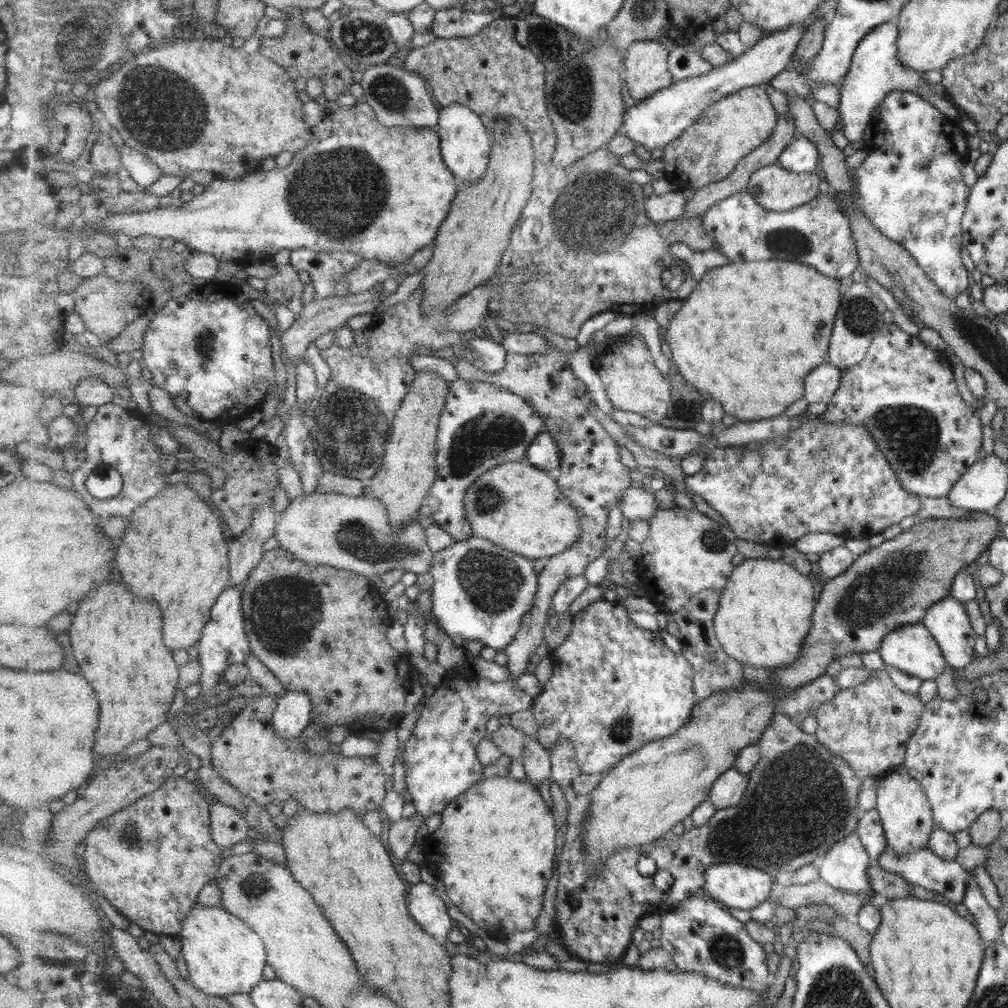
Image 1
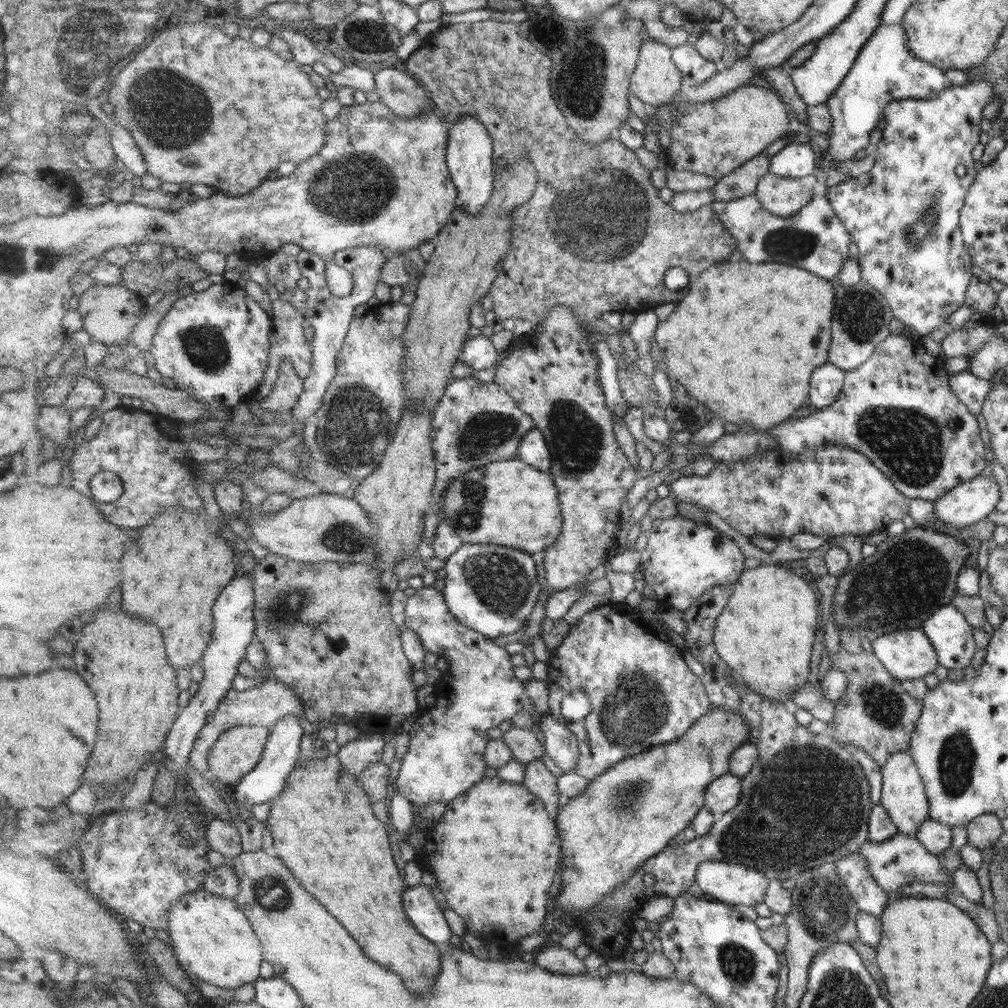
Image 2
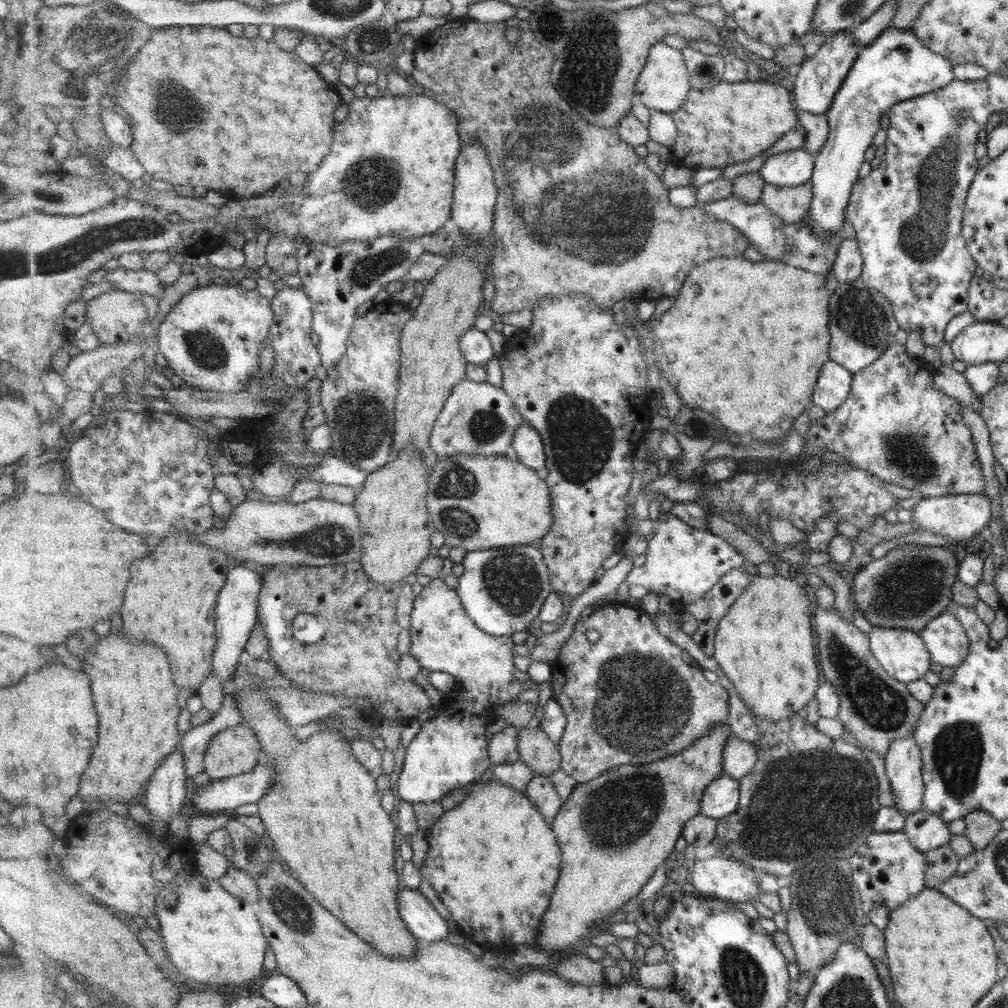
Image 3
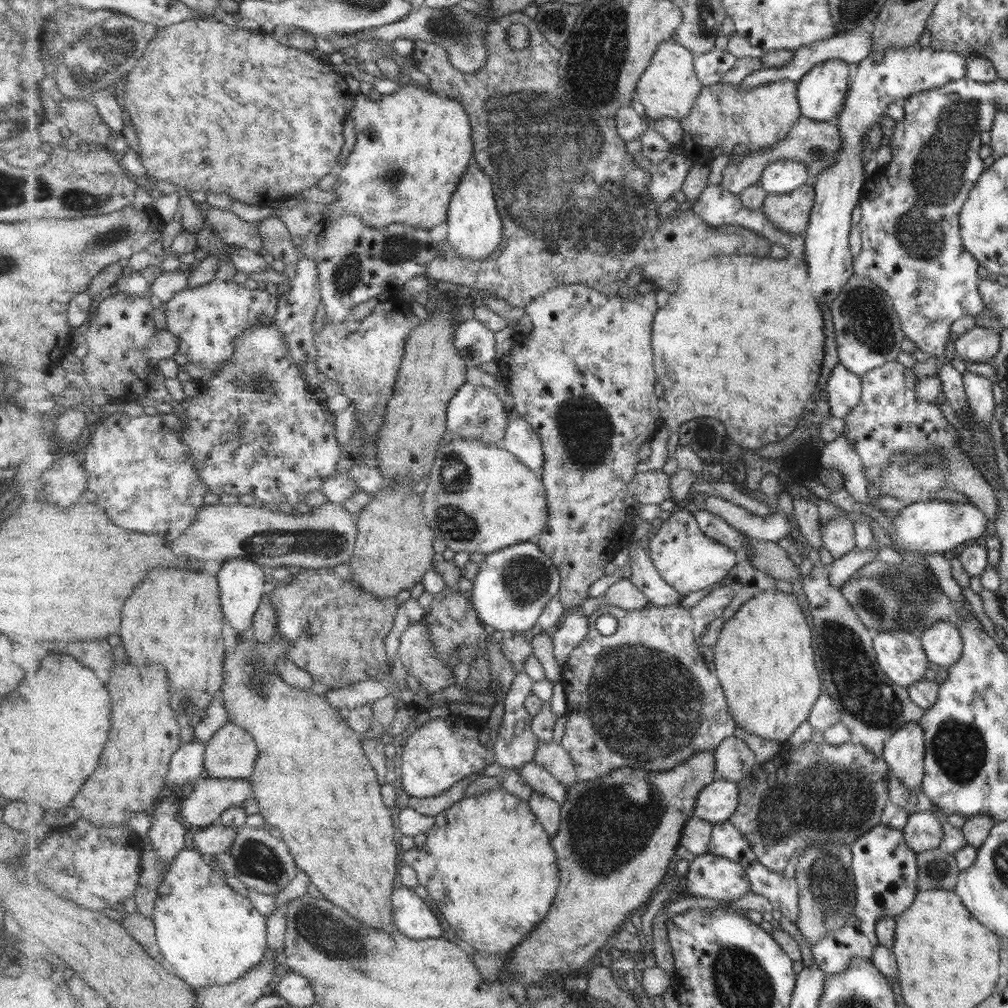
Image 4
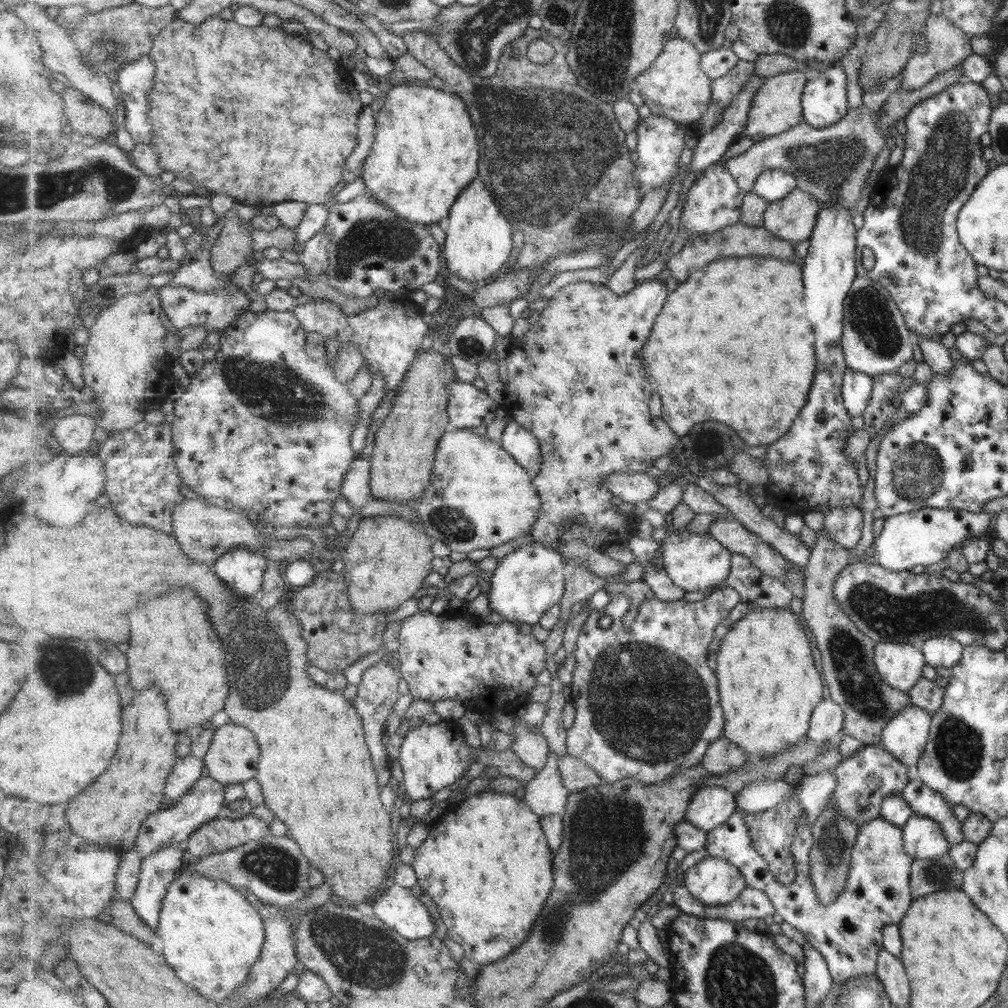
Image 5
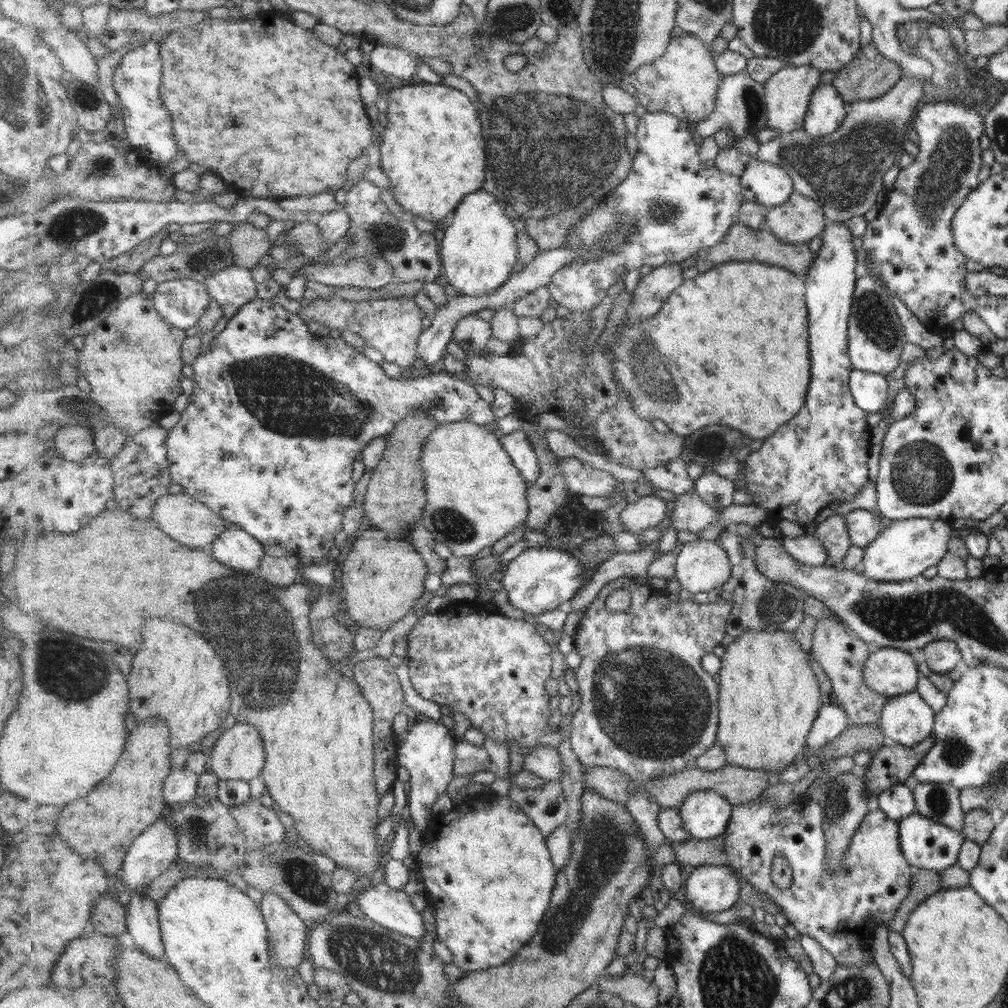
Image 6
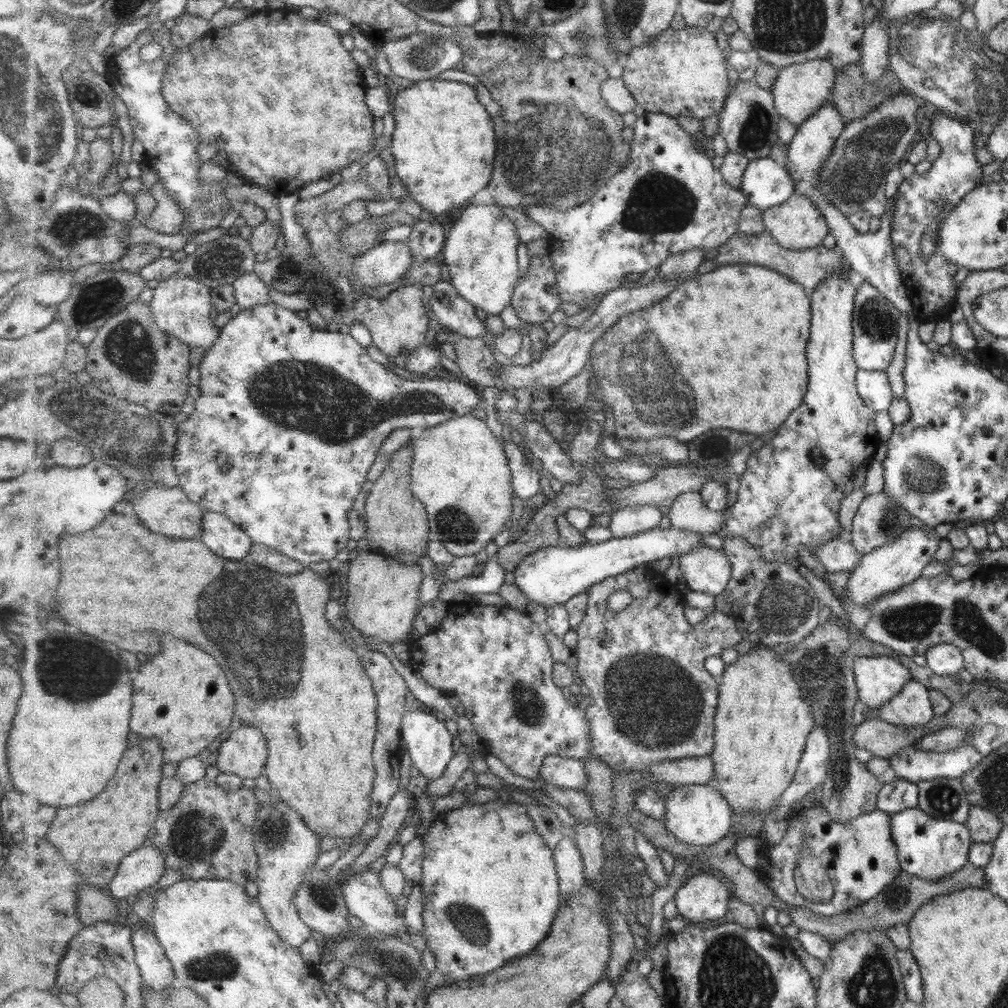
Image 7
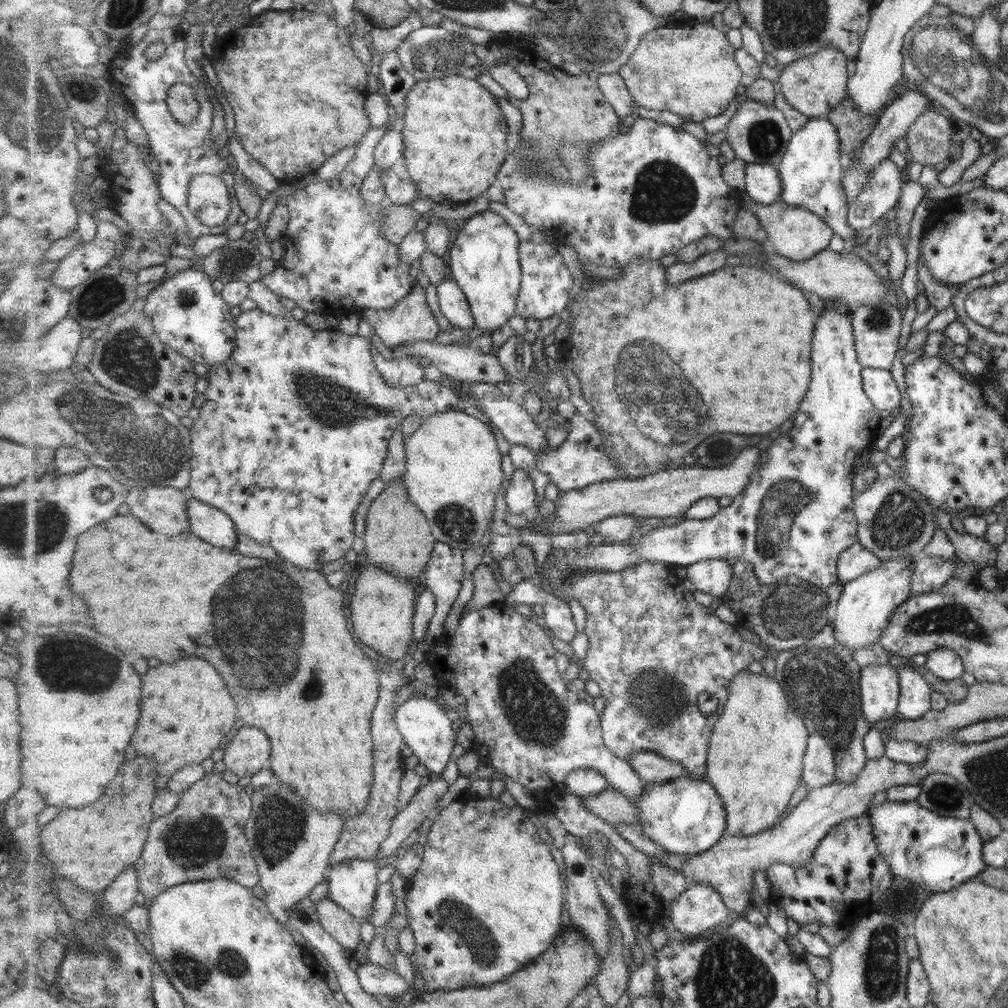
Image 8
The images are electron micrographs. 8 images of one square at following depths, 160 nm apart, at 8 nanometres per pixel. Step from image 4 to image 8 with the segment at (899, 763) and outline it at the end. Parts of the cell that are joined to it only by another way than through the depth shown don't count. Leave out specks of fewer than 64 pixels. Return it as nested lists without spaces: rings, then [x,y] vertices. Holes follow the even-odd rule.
[[[899,667],[896,673],[899,685],[896,714],[901,719],[915,720],[930,709],[932,690],[916,670]]]

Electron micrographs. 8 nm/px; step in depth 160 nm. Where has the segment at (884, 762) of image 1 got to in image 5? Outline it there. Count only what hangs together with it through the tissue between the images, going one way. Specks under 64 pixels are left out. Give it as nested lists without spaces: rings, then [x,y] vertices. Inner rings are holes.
[[[822,527],[816,535],[816,543],[812,547],[812,557],[804,568],[804,587],[806,588],[803,600],[803,616],[816,638],[816,647],[819,650],[819,658],[821,659],[821,674],[824,677],[825,686],[828,686],[828,698],[835,704],[840,706],[842,710],[842,733],[852,736],[863,745],[869,744],[881,746],[881,733],[883,727],[889,722],[890,718],[895,716],[901,708],[910,704],[908,695],[900,690],[894,689],[892,686],[885,684],[878,674],[875,662],[873,662],[875,653],[875,642],[865,633],[855,626],[844,611],[838,606],[838,602],[834,598],[834,580],[841,569],[851,562],[850,550],[845,550],[843,546],[839,546],[834,540],[828,537],[828,534]]]

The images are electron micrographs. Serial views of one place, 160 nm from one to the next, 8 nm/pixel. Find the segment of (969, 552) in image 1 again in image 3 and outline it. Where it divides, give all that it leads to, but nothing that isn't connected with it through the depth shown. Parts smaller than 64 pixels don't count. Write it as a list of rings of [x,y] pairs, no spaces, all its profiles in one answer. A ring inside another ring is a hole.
[[[915,542],[893,547],[891,543],[883,557],[871,559],[853,573],[849,606],[856,606],[871,626],[907,629],[918,634],[929,620],[948,610],[957,567],[958,561],[945,547],[919,546]]]

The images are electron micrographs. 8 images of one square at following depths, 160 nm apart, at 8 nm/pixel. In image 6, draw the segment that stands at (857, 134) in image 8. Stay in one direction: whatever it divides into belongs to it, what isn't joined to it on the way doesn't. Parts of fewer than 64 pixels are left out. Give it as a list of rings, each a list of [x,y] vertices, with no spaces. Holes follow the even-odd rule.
[[[870,42],[847,66],[835,72],[831,84],[847,106],[855,100],[880,97],[901,76],[903,74],[899,66],[887,60]]]

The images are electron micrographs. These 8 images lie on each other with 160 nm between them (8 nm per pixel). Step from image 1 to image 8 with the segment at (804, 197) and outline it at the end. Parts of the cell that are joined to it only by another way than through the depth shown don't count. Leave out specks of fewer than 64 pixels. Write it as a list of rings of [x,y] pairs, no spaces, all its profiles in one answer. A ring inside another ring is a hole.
[[[750,198],[748,202],[744,202],[744,208],[757,215],[761,226],[768,232],[768,243],[773,245],[779,254],[794,261],[801,262],[814,257],[820,250],[825,249],[831,238],[831,230],[825,226],[825,222],[805,207],[791,206],[783,201],[765,205],[754,202]]]

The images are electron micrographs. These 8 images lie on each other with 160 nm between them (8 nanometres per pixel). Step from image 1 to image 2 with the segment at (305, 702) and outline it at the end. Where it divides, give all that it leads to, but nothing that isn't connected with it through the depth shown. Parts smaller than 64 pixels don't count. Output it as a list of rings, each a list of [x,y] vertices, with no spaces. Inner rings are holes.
[[[296,714],[281,717],[270,732],[260,764],[255,770],[246,774],[239,784],[231,788],[233,796],[250,805],[272,803],[277,800],[286,787],[288,777],[297,767],[297,758],[301,754],[301,740],[303,740],[303,726],[299,722],[299,717]]]

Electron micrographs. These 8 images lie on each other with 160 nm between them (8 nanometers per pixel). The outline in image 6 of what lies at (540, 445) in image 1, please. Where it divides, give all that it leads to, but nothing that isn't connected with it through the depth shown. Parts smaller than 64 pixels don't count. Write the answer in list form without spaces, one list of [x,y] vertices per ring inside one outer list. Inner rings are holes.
[[[514,430],[500,438],[525,482],[531,486],[541,477],[540,462],[525,430]]]

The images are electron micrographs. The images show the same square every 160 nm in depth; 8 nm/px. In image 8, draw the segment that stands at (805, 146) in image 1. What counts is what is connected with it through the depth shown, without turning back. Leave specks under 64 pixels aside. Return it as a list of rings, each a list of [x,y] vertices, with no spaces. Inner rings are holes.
[[[747,163],[745,190],[759,204],[771,205],[781,201],[784,186],[780,170],[772,164]]]

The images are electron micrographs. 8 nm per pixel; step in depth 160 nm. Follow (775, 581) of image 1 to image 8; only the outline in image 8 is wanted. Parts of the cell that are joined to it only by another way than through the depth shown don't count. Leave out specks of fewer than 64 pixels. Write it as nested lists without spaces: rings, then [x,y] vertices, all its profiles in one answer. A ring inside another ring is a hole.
[[[764,672],[736,674],[728,686],[729,698],[710,741],[706,780],[713,783],[727,810],[727,831],[731,836],[755,836],[772,829],[787,810],[793,792],[801,786],[804,756],[808,749],[809,729],[790,705],[788,696],[776,678]]]

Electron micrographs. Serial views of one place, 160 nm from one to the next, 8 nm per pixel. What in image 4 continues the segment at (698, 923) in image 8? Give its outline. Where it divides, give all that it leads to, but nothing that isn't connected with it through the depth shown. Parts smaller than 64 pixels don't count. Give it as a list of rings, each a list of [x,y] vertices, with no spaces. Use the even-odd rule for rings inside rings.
[[[717,854],[694,856],[685,876],[689,894],[731,902],[752,892],[745,867]]]

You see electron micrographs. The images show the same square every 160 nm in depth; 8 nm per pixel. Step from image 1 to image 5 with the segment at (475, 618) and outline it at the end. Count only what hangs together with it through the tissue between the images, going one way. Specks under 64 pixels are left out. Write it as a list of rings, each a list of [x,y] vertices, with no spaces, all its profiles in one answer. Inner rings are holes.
[[[533,542],[521,545],[497,562],[490,578],[489,606],[511,623],[537,624],[566,591],[569,568],[559,550]]]

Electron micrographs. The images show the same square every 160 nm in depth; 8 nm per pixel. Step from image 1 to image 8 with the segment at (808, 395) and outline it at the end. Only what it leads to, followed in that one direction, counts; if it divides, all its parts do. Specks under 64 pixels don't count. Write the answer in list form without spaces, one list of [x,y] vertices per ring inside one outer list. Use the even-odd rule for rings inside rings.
[[[863,368],[861,370],[864,393],[877,410],[892,410],[900,406],[900,394],[887,370]]]

